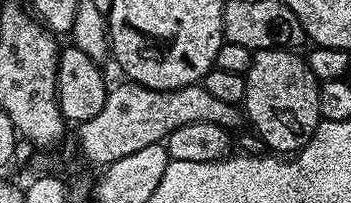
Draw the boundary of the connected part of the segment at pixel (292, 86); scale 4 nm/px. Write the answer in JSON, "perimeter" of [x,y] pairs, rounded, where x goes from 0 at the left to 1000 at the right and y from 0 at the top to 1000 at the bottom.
{"perimeter":[[[778,241],[769,251],[735,251],[721,266],[718,315],[701,360],[701,458],[689,512],[692,562],[729,621],[741,685],[755,704],[755,729],[786,754],[840,754],[858,724],[869,724],[883,675],[912,611],[912,542],[906,537],[906,458],[912,409],[895,379],[895,360],[877,330],[875,286],[863,266],[832,241]]]}

